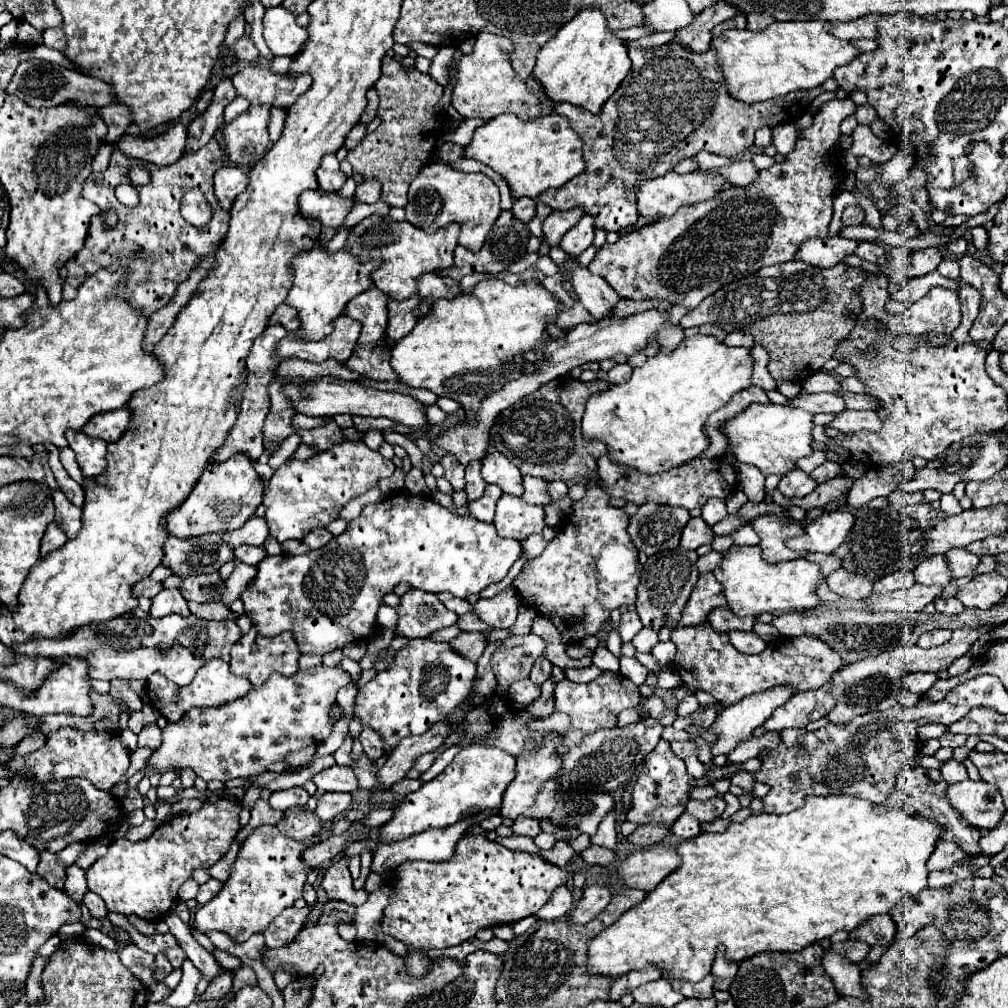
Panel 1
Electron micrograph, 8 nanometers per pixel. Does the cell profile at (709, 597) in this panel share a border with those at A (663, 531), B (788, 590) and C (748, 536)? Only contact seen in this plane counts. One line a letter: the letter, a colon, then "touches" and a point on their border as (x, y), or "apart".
A: apart
B: touches (721, 587)
C: apart

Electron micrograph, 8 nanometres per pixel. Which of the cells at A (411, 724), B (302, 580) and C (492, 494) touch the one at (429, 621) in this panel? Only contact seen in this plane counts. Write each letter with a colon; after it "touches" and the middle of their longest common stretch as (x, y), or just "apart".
A: touches (421, 637)
B: touches (425, 590)
C: apart

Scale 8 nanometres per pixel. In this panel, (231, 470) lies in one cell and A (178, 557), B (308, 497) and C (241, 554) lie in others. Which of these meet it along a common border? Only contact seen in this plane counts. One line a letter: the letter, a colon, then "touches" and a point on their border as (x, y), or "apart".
A: touches (195, 535)
B: touches (265, 491)
C: apart

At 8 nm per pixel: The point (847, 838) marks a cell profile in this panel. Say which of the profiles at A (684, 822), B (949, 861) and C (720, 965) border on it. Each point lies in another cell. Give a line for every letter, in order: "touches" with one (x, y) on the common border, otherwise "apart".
A: touches (692, 837)
B: touches (930, 855)
C: touches (725, 957)

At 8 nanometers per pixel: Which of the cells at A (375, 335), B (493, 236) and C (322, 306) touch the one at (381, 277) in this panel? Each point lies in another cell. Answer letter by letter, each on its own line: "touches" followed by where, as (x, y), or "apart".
A: touches (381, 290)
B: touches (453, 259)
C: touches (366, 259)

